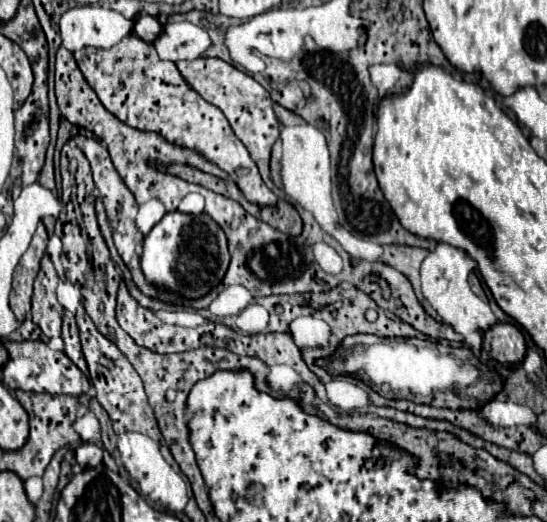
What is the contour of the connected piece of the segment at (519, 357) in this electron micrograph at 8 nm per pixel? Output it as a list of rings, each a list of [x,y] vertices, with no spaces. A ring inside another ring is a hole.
[[[498,323],[484,335],[484,351],[498,363],[522,363],[526,355],[524,335],[510,323]]]

